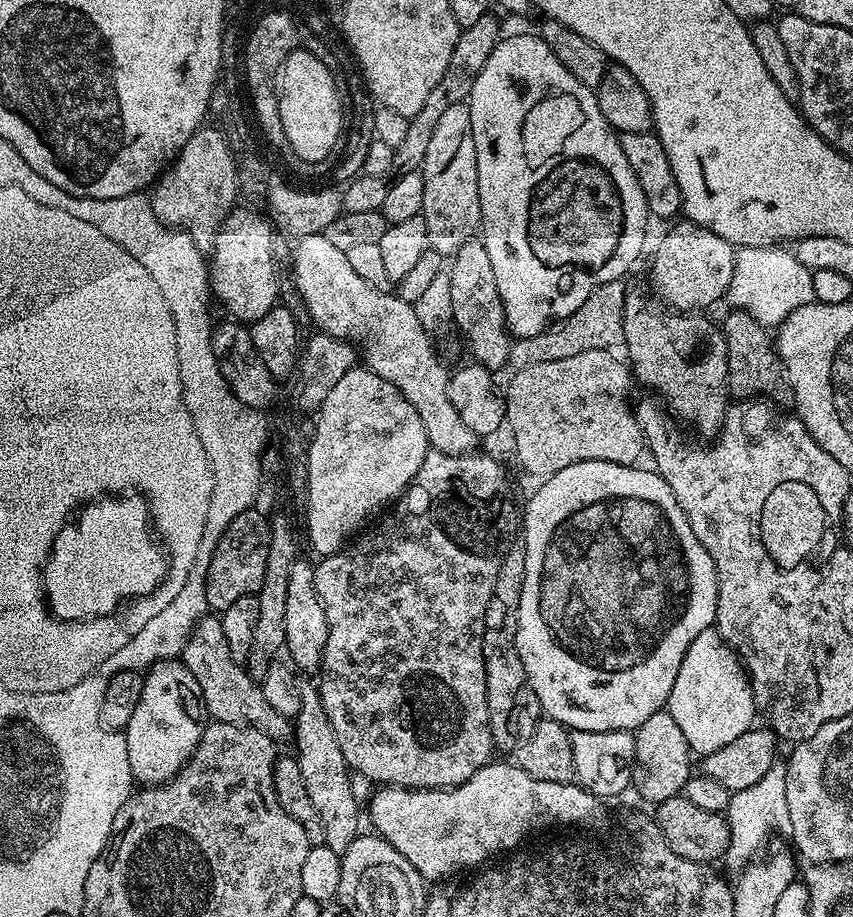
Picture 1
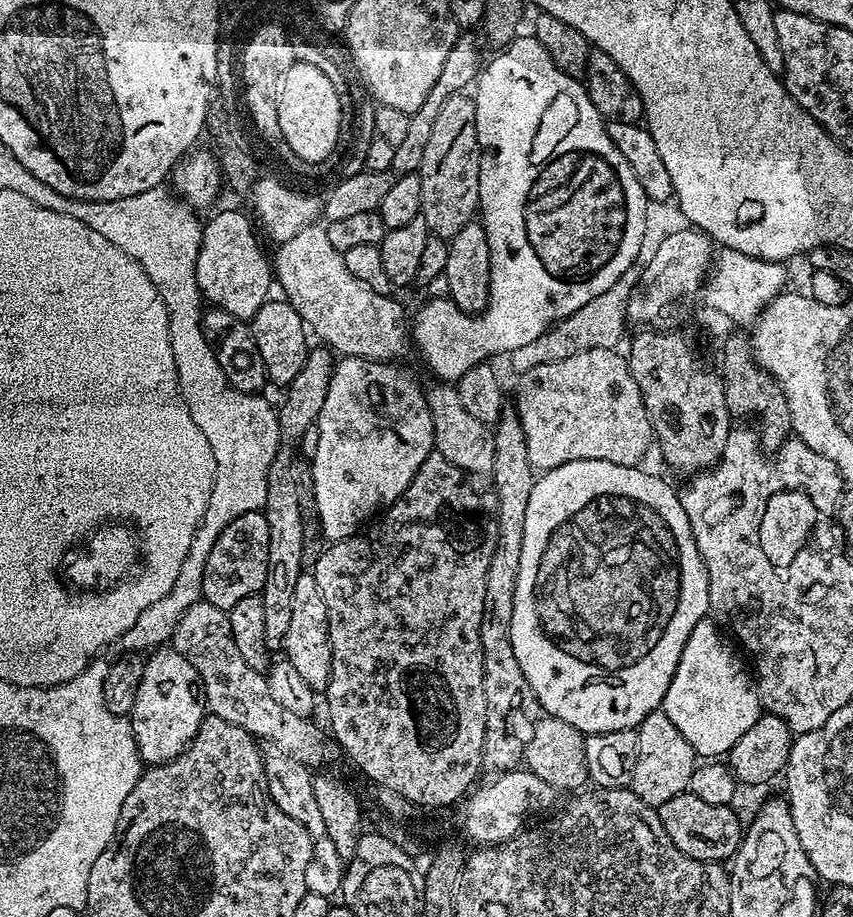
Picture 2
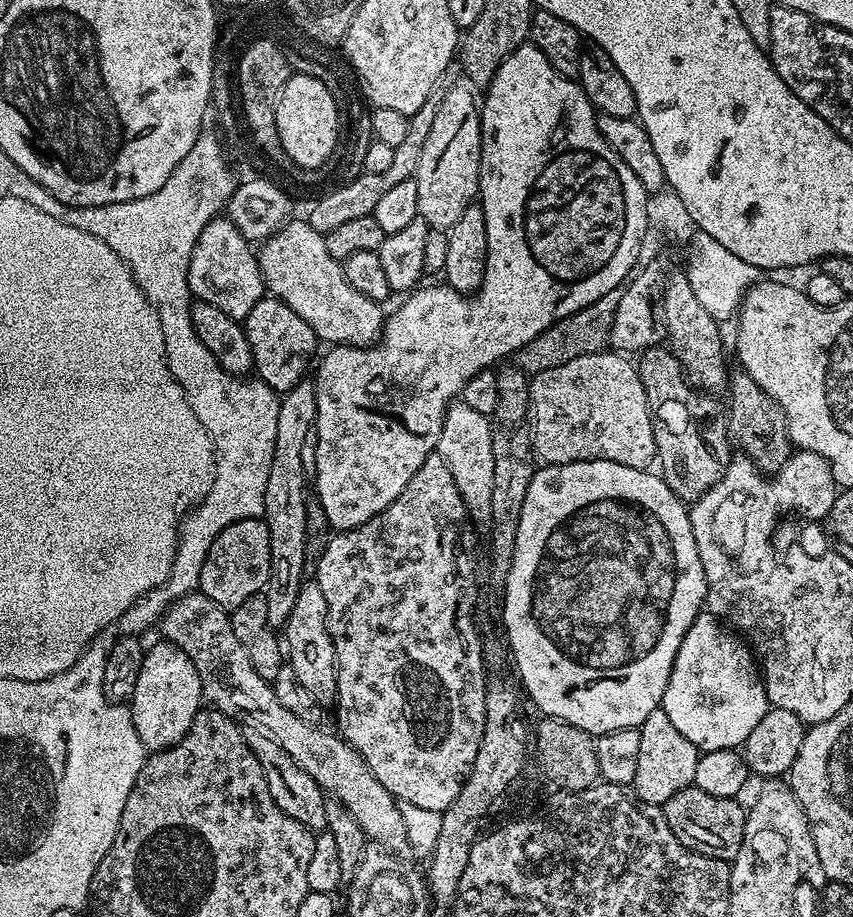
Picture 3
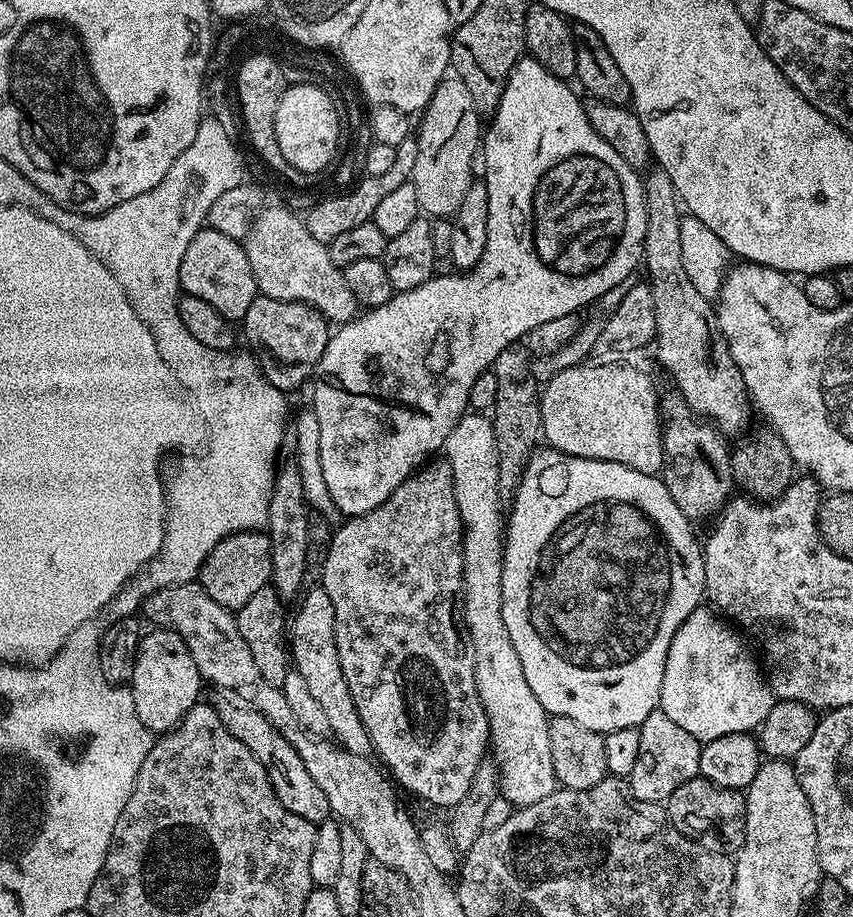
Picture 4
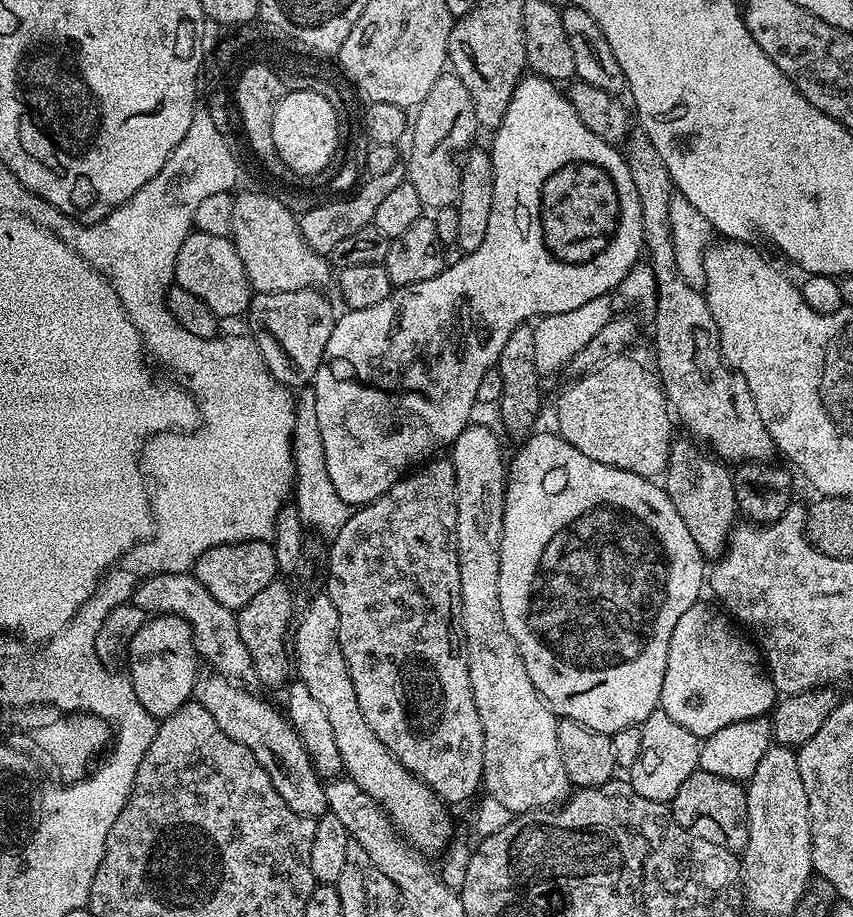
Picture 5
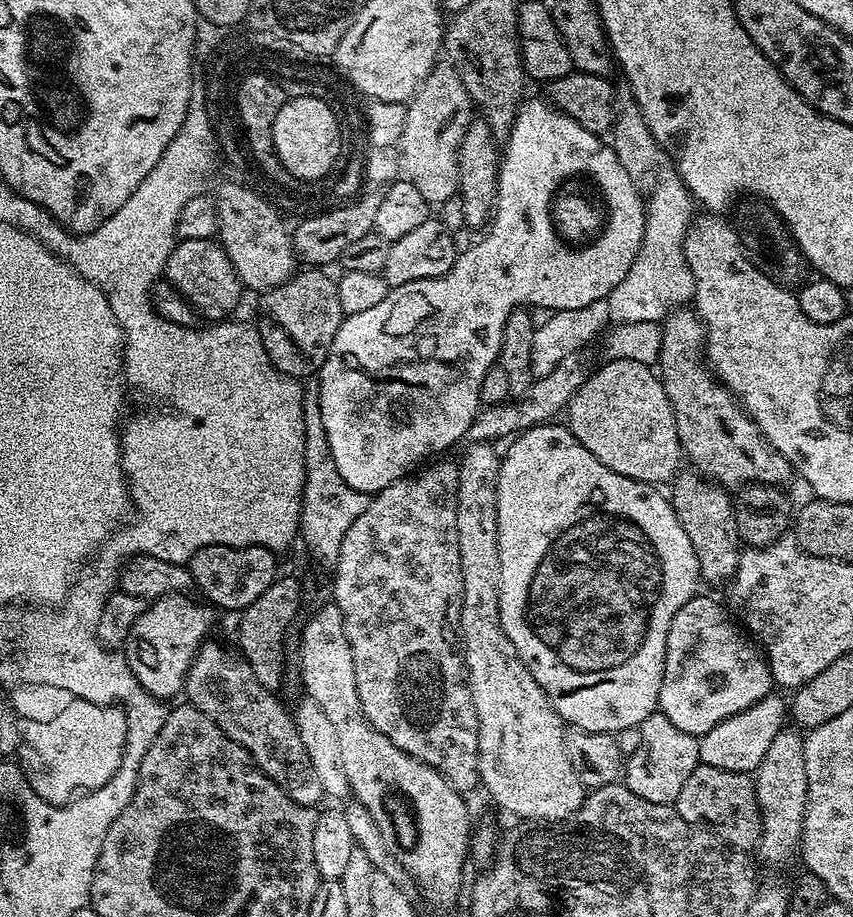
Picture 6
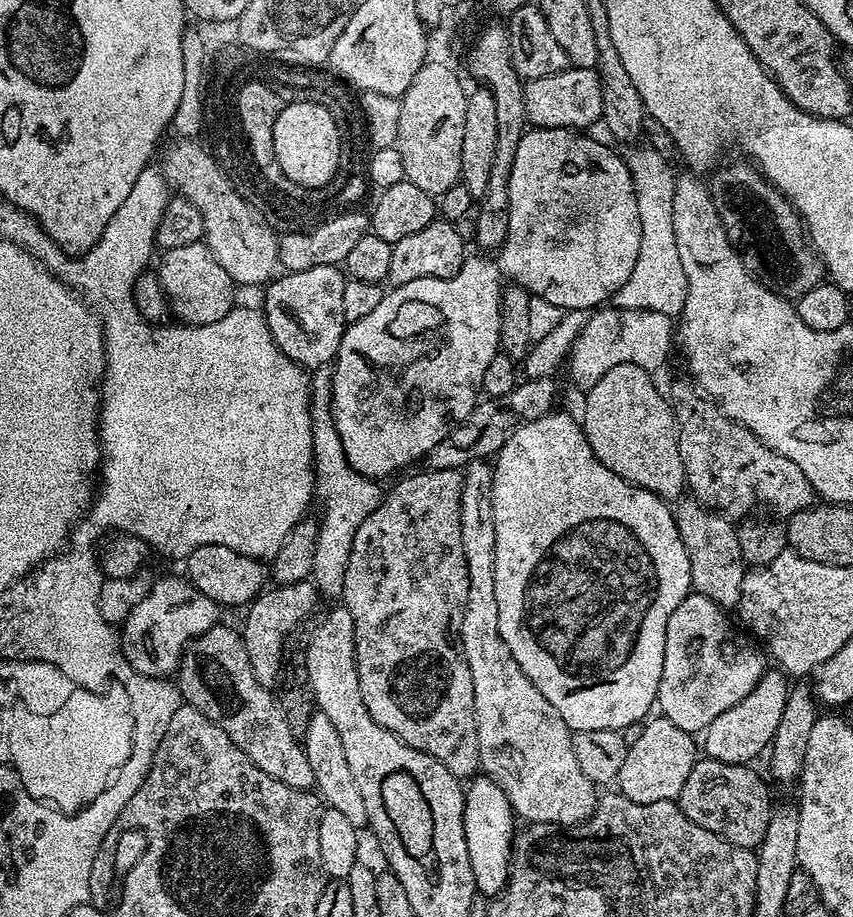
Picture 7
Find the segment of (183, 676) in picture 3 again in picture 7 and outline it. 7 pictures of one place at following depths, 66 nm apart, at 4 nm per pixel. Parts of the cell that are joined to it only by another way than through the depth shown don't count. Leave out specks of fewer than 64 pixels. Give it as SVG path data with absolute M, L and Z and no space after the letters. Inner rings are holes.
M183 575L164 576L157 584L155 581L149 587L146 598L130 610L130 618L124 620L118 632L120 649L138 674L171 677L179 669L180 659L189 642L221 623L220 612L221 605L206 598L206 594L202 594L202 590L198 590Z

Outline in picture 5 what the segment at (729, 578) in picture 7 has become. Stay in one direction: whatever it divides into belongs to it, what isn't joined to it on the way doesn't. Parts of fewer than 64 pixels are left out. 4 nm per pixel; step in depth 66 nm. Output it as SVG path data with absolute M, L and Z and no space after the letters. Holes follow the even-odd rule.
M683 439L673 443L668 455L668 467L662 477L662 487L670 502L674 502L674 510L678 510L682 522L686 522L686 530L690 530L690 538L694 538L701 554L706 558L719 558L724 555L728 537L732 535L738 520L732 472L729 465L711 451L691 439Z

